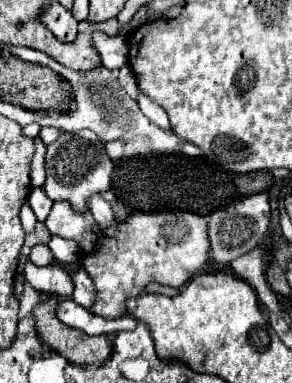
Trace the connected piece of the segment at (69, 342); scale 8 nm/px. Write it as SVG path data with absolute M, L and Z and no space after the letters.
M55 296L39 304L33 312L37 320L35 326L43 342L71 364L79 364L79 366L105 364L113 352L107 336L89 338L87 334L81 334L81 330L73 330L57 322L57 318L53 318L53 306L57 306Z

